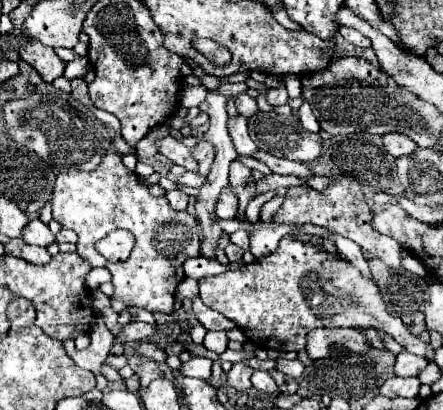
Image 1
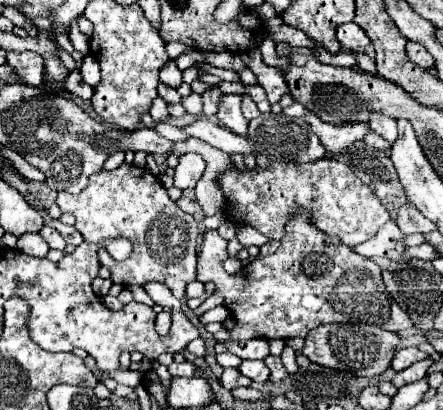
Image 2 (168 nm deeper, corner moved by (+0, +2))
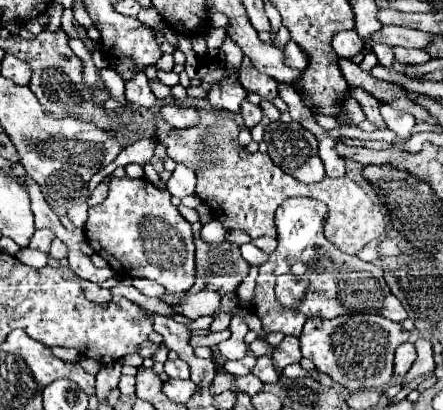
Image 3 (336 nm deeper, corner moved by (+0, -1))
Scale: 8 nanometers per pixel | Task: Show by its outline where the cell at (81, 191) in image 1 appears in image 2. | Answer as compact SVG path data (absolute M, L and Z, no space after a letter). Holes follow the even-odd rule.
M122 164L116 170L100 170L96 176L90 176L88 186L80 194L58 192L56 204L64 214L76 218L76 230L86 242L98 242L118 234L134 240L132 256L124 262L114 262L106 250L98 252L98 260L110 268L114 284L144 288L148 282L160 282L176 298L184 298L186 284L196 280L198 223L194 216L178 208L166 194L166 188L146 168Z

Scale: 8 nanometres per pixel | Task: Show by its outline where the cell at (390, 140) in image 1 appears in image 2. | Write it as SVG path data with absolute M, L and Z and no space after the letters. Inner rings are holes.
M372 114L370 116L370 130L376 132L378 136L382 136L386 142L394 144L396 136L398 136L398 128L396 128L396 120L382 116L382 114Z

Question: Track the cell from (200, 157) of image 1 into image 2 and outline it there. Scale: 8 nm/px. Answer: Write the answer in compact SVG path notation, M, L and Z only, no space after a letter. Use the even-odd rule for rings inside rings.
M190 152L180 156L180 164L176 166L176 174L174 174L174 186L180 190L194 188L202 178L204 170L206 170L206 162L200 154Z

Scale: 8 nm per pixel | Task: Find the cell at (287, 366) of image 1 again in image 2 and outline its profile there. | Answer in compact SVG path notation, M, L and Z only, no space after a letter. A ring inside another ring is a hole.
M266 356L264 364L270 368L270 380L272 382L280 382L288 376L288 372L286 372L286 368L278 356Z

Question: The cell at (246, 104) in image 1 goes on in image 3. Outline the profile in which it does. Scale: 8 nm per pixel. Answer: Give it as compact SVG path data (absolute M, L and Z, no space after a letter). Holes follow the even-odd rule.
M244 101L242 107L240 107L240 115L244 119L244 125L248 129L252 129L256 123L260 123L260 119L262 119L264 113L262 113L262 109L258 105L252 105L250 101Z

